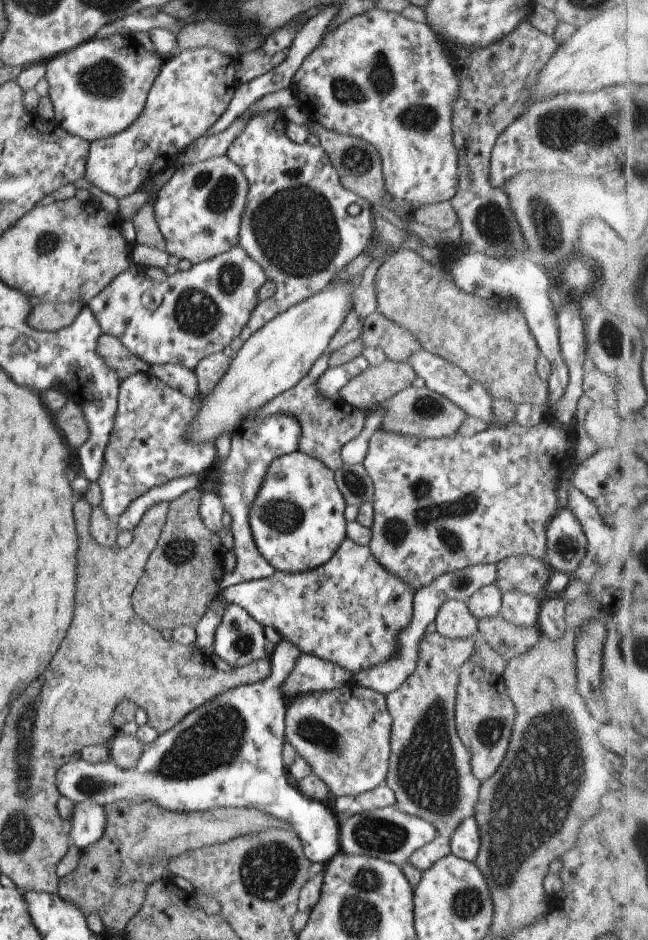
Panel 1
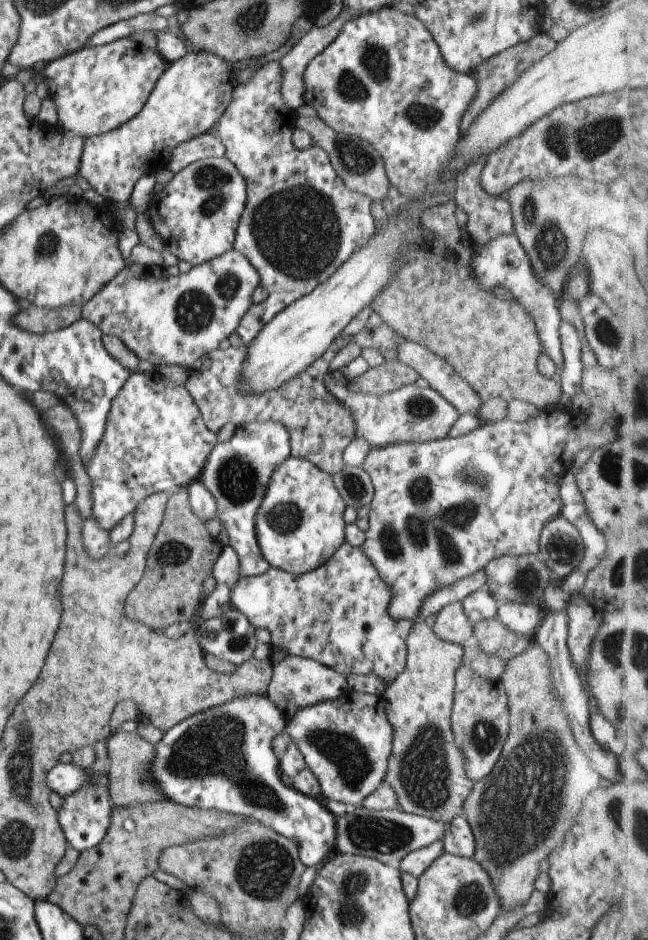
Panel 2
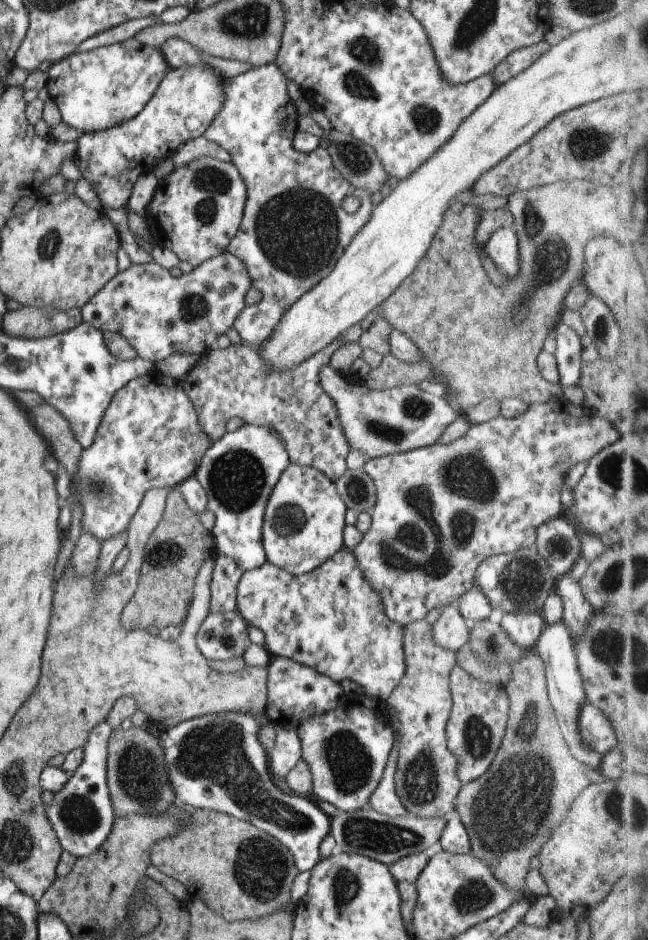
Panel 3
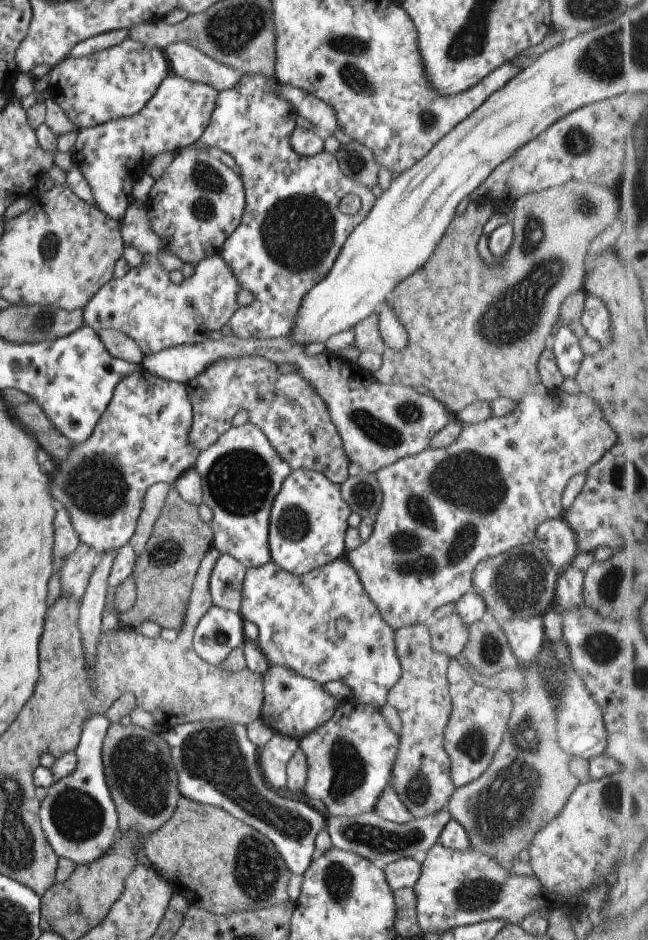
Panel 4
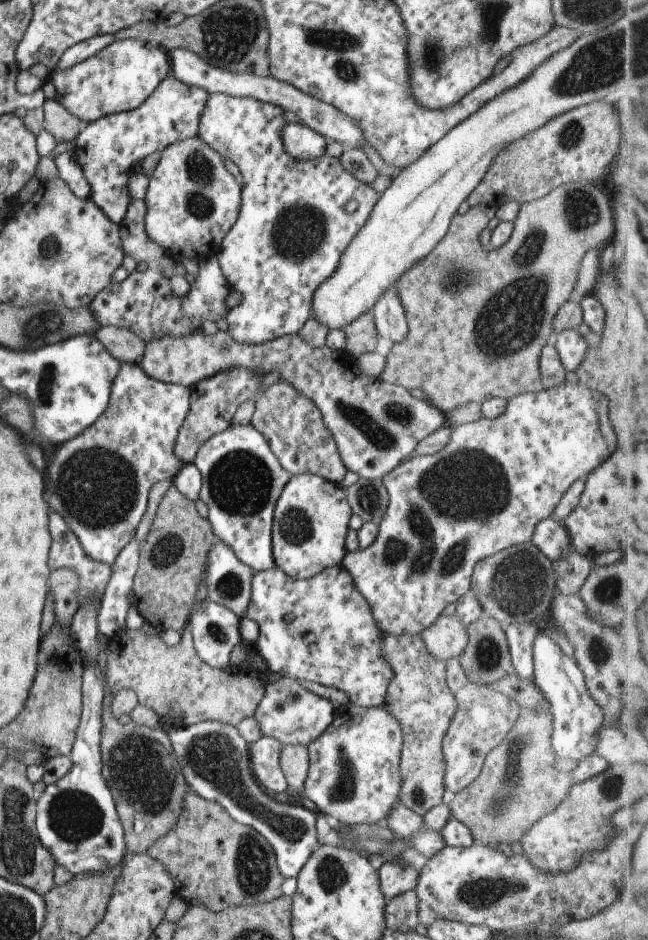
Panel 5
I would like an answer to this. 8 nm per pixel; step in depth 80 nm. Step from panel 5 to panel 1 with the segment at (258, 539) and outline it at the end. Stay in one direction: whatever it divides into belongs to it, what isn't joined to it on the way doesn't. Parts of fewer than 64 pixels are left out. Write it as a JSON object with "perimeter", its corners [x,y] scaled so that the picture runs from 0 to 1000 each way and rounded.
{"perimeter":[[[448,440],[387,444],[358,457],[350,487],[341,493],[336,489],[330,491],[327,499],[330,502],[335,501],[338,513],[329,524],[341,533],[344,543],[356,549],[353,560],[360,572],[356,585],[363,593],[361,605],[356,609],[347,609],[340,617],[341,628],[369,620],[403,617],[423,610],[423,604],[400,589],[390,577],[383,559],[383,543],[418,488],[455,479],[465,461],[458,446]]]}

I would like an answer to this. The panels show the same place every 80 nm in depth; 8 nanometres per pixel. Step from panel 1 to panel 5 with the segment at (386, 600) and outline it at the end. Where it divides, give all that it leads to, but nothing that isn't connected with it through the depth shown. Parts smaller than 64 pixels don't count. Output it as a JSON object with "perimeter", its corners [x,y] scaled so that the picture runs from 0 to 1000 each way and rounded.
{"perimeter":[[[424,601],[407,607],[392,607],[386,617],[386,639],[377,649],[375,655],[389,660],[398,666],[398,678],[389,689],[406,703],[410,704],[414,717],[431,720],[443,720],[460,724],[489,726],[498,730],[514,730],[520,734],[528,734],[535,738],[539,747],[556,752],[588,752],[593,749],[593,740],[602,724],[608,720],[608,713],[599,705],[599,702],[588,696],[588,686],[594,674],[580,665],[579,659],[574,656],[571,645],[563,637],[554,632],[548,626],[542,612],[526,602],[512,602],[503,604],[494,610],[485,611],[472,616],[454,616],[444,614],[435,606]]]}

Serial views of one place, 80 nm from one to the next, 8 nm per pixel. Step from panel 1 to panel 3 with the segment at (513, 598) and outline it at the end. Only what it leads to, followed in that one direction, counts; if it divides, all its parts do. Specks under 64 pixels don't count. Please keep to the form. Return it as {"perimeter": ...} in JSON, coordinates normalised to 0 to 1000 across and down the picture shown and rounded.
{"perimeter":[[[781,651],[770,663],[784,678],[809,694],[823,691],[840,665],[836,653],[832,651]]]}

